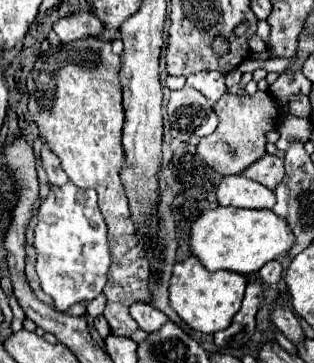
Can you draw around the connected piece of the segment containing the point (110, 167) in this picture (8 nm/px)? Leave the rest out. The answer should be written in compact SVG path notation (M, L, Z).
M82 38L80 42L68 42L58 48L50 46L38 56L28 76L28 110L40 134L46 138L46 144L60 158L66 176L78 188L96 188L98 192L98 208L108 224L108 244L112 254L108 282L104 286L108 300L104 318L114 336L130 336L138 324L128 314L128 306L150 300L150 254L144 240L136 234L128 210L128 198L120 182L120 168L124 166L120 68L120 56L112 52L110 42L100 38Z

